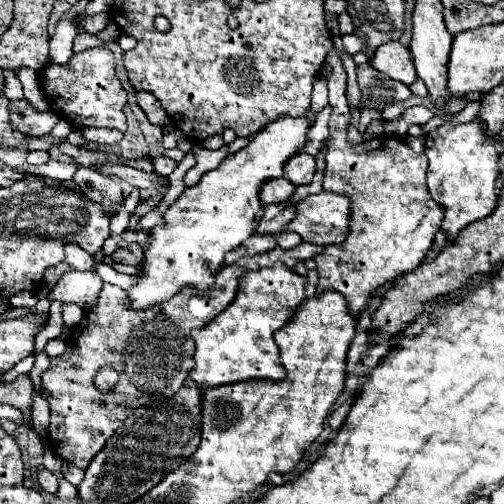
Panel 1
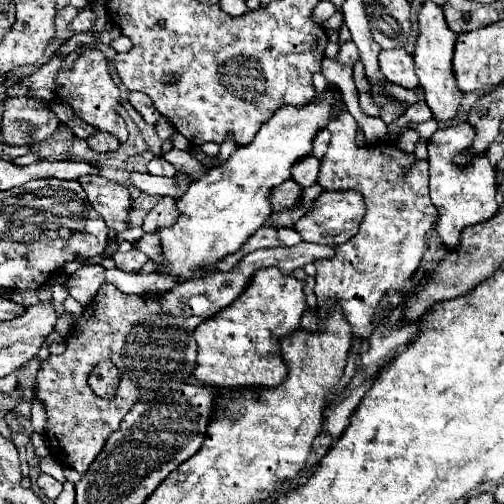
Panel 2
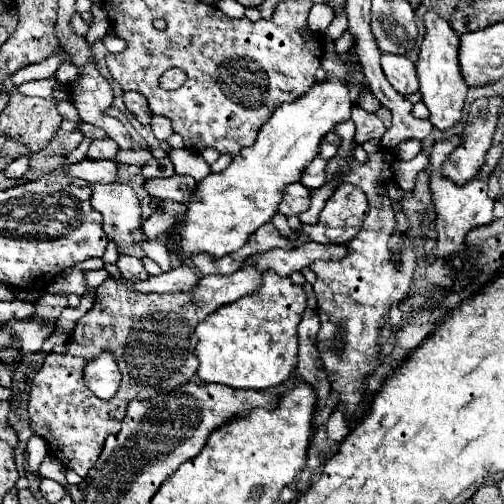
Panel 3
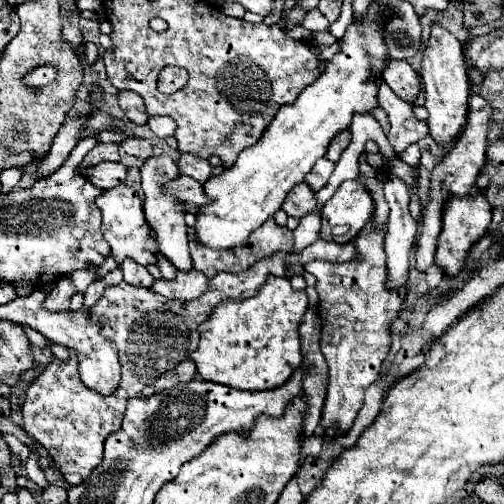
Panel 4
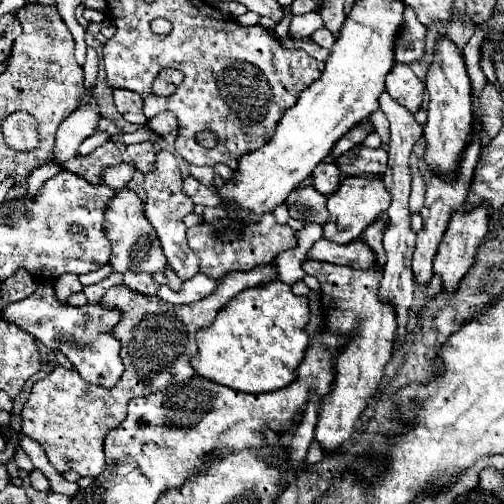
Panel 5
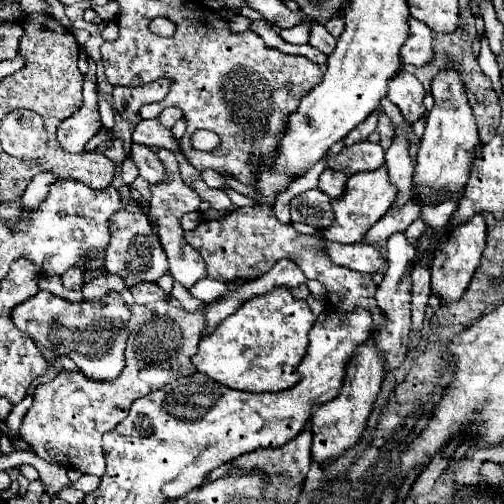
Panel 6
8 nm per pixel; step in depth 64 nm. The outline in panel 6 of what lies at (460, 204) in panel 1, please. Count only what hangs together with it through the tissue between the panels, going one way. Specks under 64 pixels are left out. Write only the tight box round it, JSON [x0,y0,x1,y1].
[430,214,486,304]

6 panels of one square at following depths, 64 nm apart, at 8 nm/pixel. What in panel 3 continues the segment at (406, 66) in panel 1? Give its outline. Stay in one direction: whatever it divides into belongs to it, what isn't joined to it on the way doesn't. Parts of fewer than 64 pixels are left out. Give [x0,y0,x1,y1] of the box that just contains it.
[382,54,418,96]

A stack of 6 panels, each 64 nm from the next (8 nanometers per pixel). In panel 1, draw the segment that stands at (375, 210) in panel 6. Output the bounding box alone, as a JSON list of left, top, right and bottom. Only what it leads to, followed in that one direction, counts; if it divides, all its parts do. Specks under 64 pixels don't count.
[286,192,352,246]

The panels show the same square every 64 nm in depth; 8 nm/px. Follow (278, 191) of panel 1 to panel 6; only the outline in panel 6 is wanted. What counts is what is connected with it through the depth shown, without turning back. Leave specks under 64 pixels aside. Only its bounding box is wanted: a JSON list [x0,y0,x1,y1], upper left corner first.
[290,188,334,232]

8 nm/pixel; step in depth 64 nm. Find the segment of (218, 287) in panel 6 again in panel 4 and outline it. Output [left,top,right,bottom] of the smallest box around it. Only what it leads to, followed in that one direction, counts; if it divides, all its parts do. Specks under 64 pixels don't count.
[152,270,210,302]

